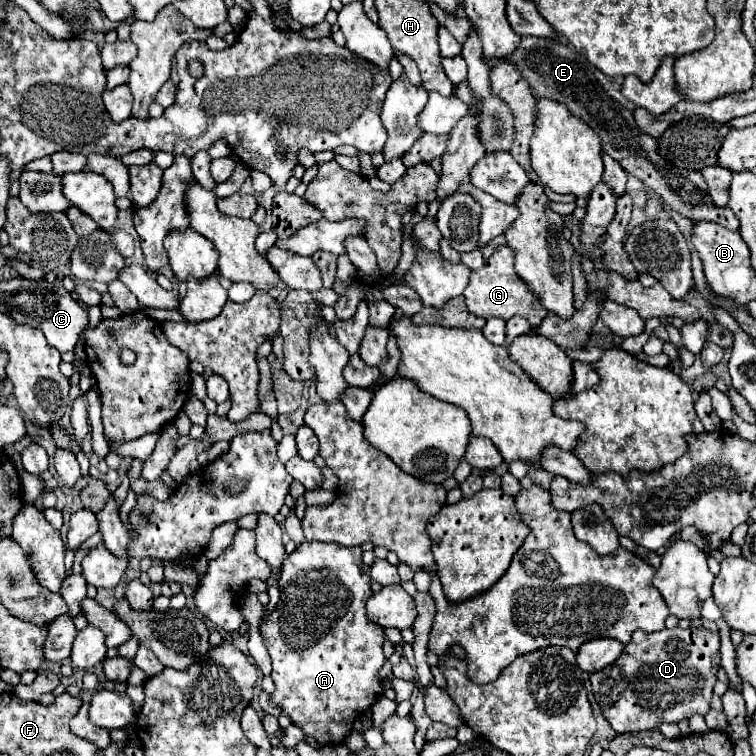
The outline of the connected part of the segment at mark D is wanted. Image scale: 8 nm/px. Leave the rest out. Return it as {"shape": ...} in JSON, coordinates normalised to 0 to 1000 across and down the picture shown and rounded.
{"shape":[[[892,829],[868,837],[841,835],[815,877],[780,893],[786,922],[794,930],[799,948],[804,951],[804,956],[815,970],[857,967],[857,964],[870,964],[873,956],[897,956],[921,943],[934,946],[939,938],[942,909],[952,877],[950,858],[952,858],[950,837],[942,837],[931,829],[910,829],[910,832]]]}

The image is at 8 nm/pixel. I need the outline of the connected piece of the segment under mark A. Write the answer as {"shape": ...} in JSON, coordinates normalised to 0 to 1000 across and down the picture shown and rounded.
{"shape":[[[402,716],[386,734],[376,739],[368,766],[370,795],[365,806],[347,819],[344,837],[360,869],[360,890],[365,911],[357,917],[357,930],[373,938],[386,959],[402,967],[405,978],[421,980],[423,988],[452,983],[474,946],[487,940],[505,919],[500,888],[511,877],[505,851],[508,835],[487,819],[484,795],[492,790],[487,747],[479,745],[476,724],[455,724],[444,718]]]}

